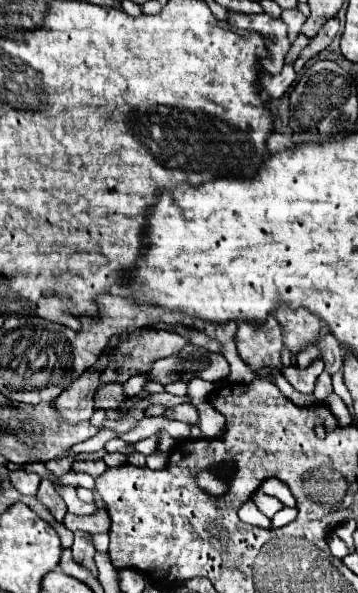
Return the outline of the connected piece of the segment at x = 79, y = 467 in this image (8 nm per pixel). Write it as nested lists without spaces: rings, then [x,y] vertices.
[[[98,459],[98,461],[74,461],[74,463],[72,463],[72,469],[74,469],[76,473],[88,473],[88,475],[92,475],[92,477],[98,477],[98,475],[104,473],[106,463],[104,463],[102,459]]]

